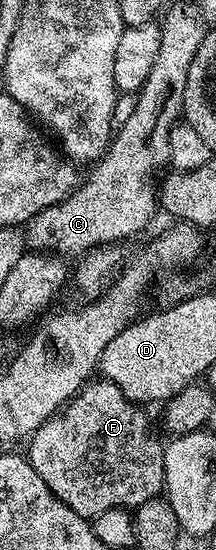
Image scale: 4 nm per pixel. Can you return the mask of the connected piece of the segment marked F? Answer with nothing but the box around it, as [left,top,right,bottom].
[28,380,164,520]

